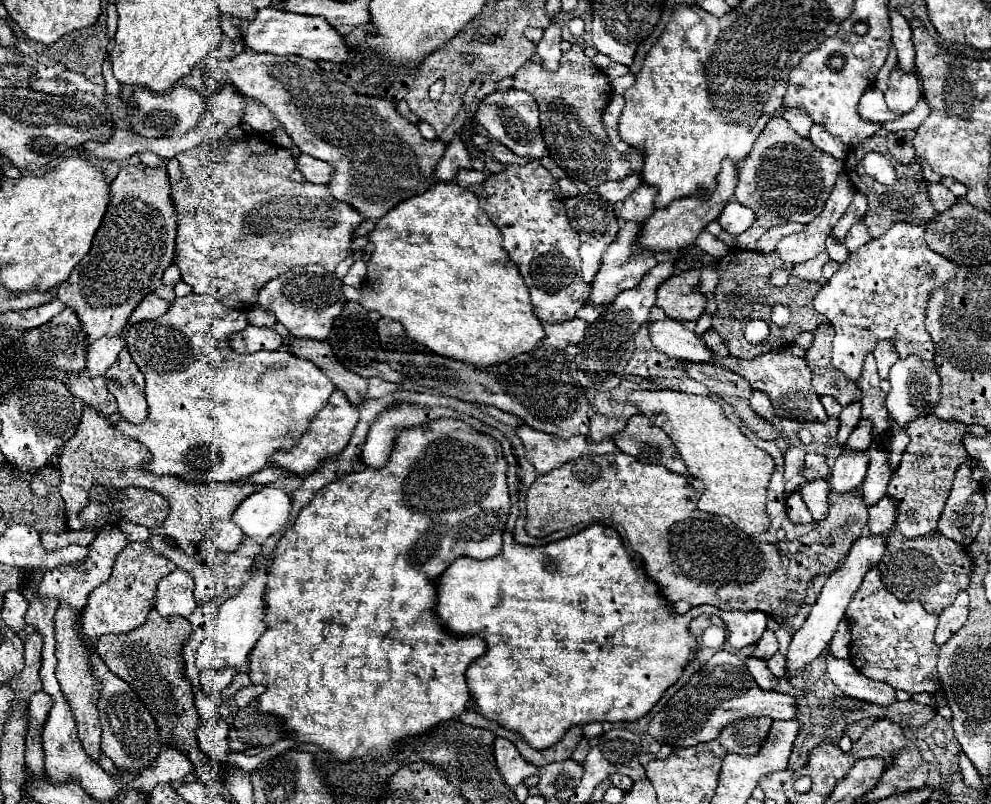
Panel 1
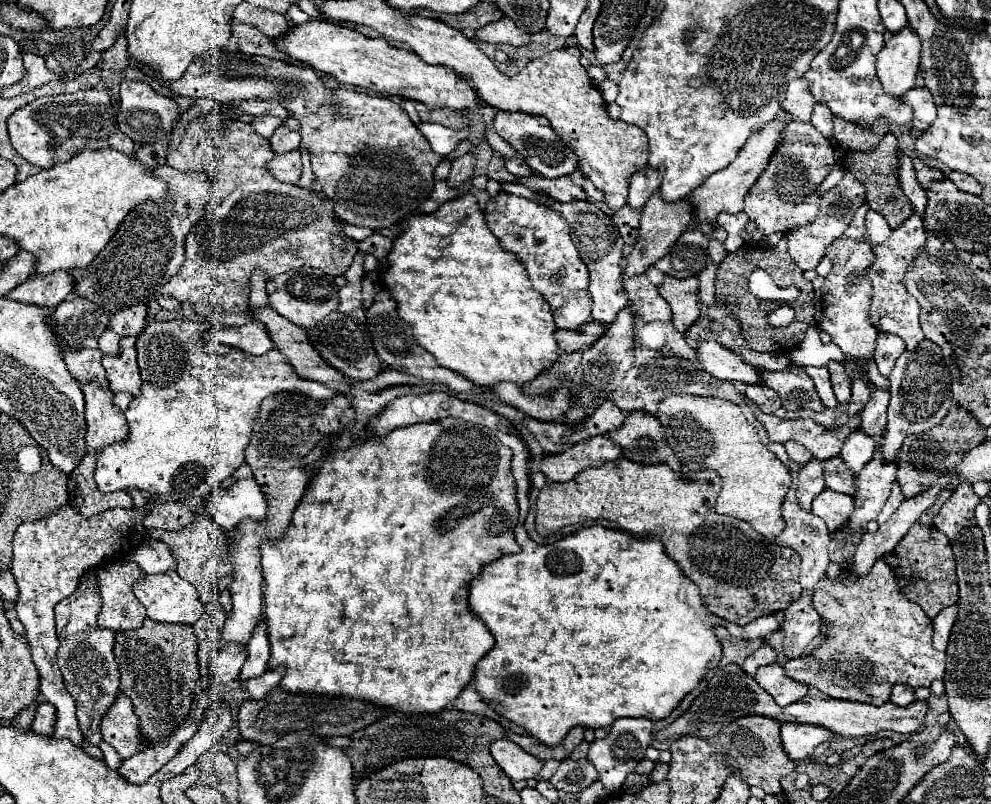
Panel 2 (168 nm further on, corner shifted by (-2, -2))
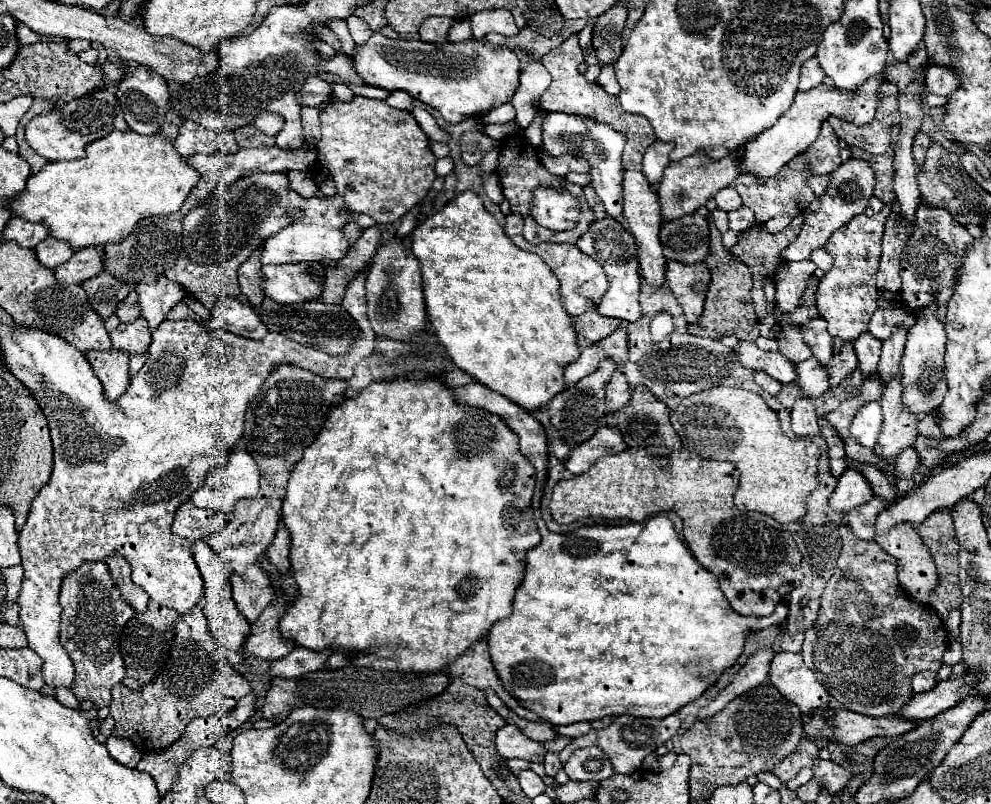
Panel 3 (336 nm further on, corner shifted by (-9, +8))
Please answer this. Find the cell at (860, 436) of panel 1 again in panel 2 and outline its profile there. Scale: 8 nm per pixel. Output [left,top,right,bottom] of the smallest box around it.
[861,390,889,436]

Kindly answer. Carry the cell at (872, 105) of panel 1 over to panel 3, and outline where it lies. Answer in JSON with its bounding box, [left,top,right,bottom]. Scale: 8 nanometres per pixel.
[924,66,958,96]

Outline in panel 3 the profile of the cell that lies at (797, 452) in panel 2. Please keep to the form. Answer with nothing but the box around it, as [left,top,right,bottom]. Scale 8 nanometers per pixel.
[792,396,820,436]

